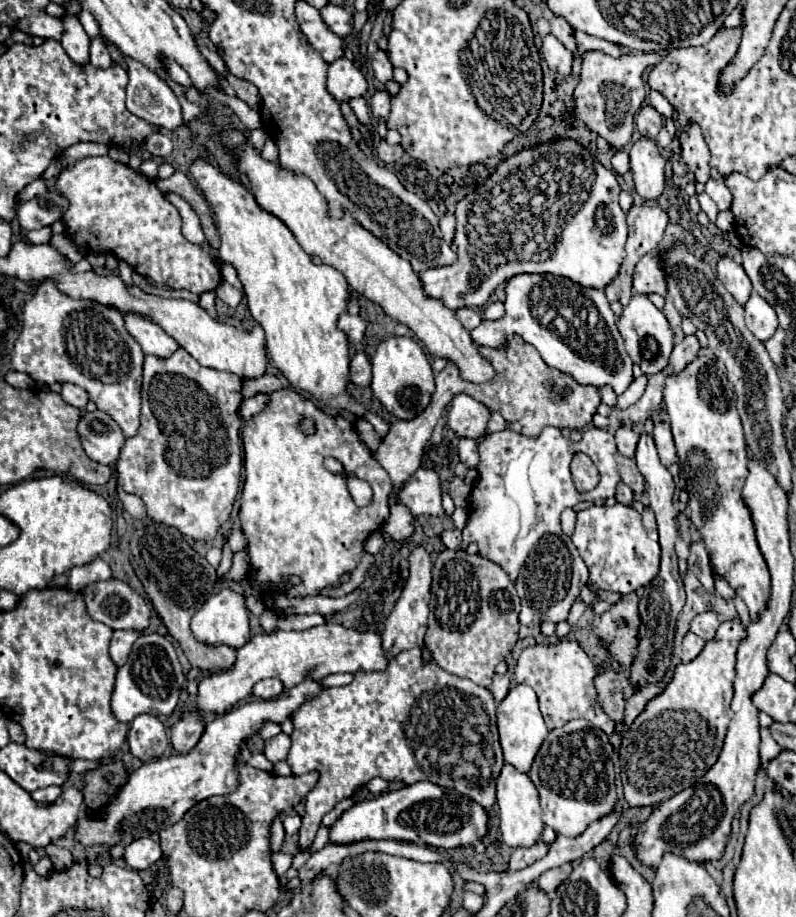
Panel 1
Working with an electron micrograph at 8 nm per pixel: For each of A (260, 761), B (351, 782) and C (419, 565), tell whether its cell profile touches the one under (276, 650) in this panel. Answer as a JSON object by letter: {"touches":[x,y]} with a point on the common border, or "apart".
{"A":"apart","B":{"touches":[372,670]},"C":{"touches":[381,647]}}

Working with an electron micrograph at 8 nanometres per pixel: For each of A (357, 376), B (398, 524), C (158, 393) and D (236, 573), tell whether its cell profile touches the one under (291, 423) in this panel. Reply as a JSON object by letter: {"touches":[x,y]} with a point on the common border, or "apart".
{"A":"apart","B":{"touches":[389,515]},"C":{"touches":[242,460]},"D":{"touches":[249,561]}}

